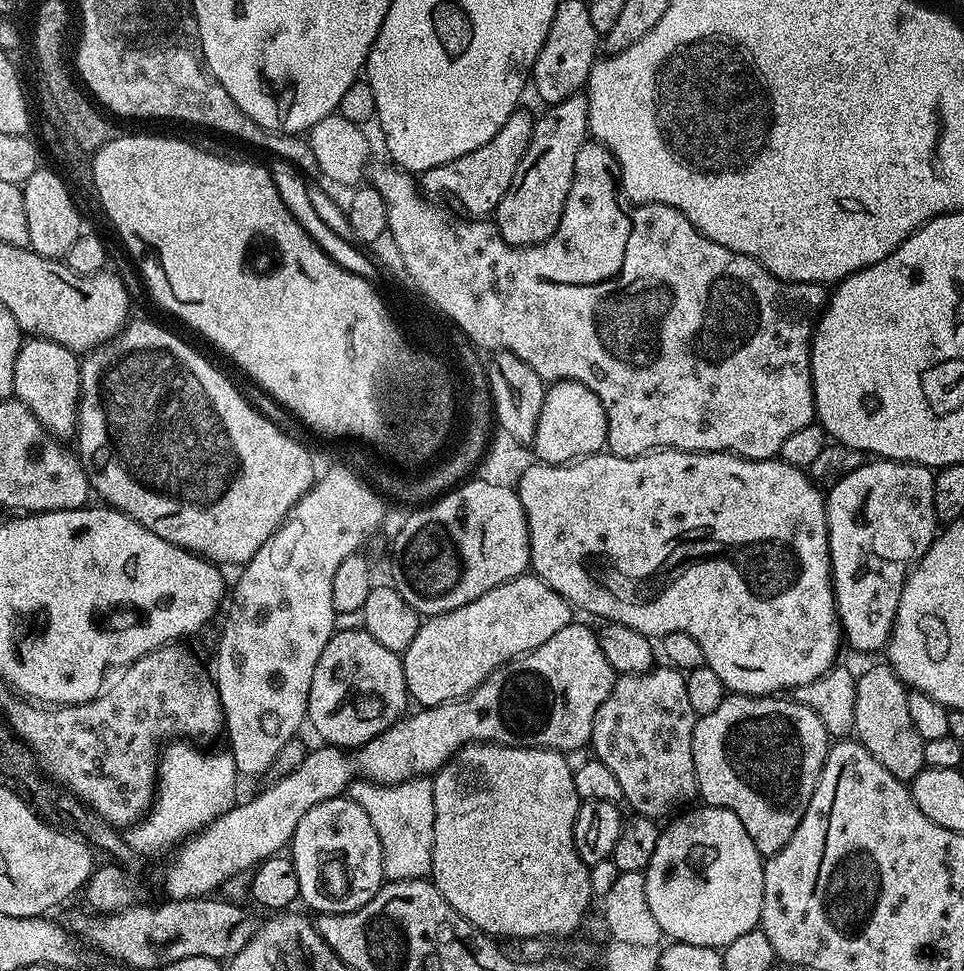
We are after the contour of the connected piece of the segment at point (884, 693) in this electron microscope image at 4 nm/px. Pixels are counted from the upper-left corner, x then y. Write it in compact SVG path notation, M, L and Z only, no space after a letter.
M887 662L876 664L862 671L856 678L856 697L854 698L854 733L860 745L894 778L905 782L912 781L926 765L924 762L924 741L914 730L914 721L910 718L910 709L906 707L909 689L898 678L898 674Z

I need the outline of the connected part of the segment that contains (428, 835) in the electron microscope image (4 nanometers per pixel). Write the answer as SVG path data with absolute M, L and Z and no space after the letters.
M357 778L349 784L346 795L366 810L374 830L378 830L384 874L388 880L422 880L431 873L434 846L434 790L431 779L417 778L381 786L371 780Z

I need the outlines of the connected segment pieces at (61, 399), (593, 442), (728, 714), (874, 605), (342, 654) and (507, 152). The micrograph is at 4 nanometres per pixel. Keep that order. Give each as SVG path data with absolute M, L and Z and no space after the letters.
M28 338L20 345L20 356L16 360L16 377L12 391L15 399L21 400L25 406L42 422L42 426L52 436L65 438L75 437L78 432L80 418L80 362L81 357L66 346L58 346L58 342L50 342L39 338Z
M562 380L547 385L542 402L542 414L538 414L538 426L532 439L531 451L536 451L535 459L542 464L566 464L581 456L599 453L608 442L608 419L602 410L602 402L586 386L573 380Z
M725 695L722 706L711 714L699 717L694 726L692 753L699 799L707 807L725 808L738 814L742 826L746 826L746 834L750 834L750 842L754 842L761 857L773 856L782 850L782 846L786 846L786 842L790 842L794 830L798 830L798 822L802 822L802 814L822 774L829 747L830 737L826 726L818 722L818 714L814 714L814 710L805 704L775 695Z
M869 459L854 474L846 474L838 483L831 485L826 492L828 506L828 553L832 563L832 589L836 599L836 616L840 619L840 631L843 639L856 652L876 652L885 647L892 633L892 623L898 614L898 598L902 598L902 586L906 582L910 569L917 560L921 560L926 550L932 545L932 541L938 535L938 521L936 519L936 507L934 506L934 482L936 477L933 469L921 464L908 464L904 460Z
M363 628L332 633L330 642L326 642L326 650L322 650L322 658L318 658L318 666L314 666L306 717L307 723L312 723L313 730L324 739L321 741L325 745L355 750L401 719L409 711L408 704L410 697L404 677L404 662L397 653L374 642Z
M517 110L506 118L502 130L486 142L486 146L478 146L470 154L462 154L462 158L454 158L442 166L434 166L426 170L418 180L419 187L429 197L453 200L468 218L488 218L495 213L498 202L502 202L502 194L510 190L510 182L514 182L514 174L518 170L518 162L526 154L532 141L532 125L534 116L523 110Z

